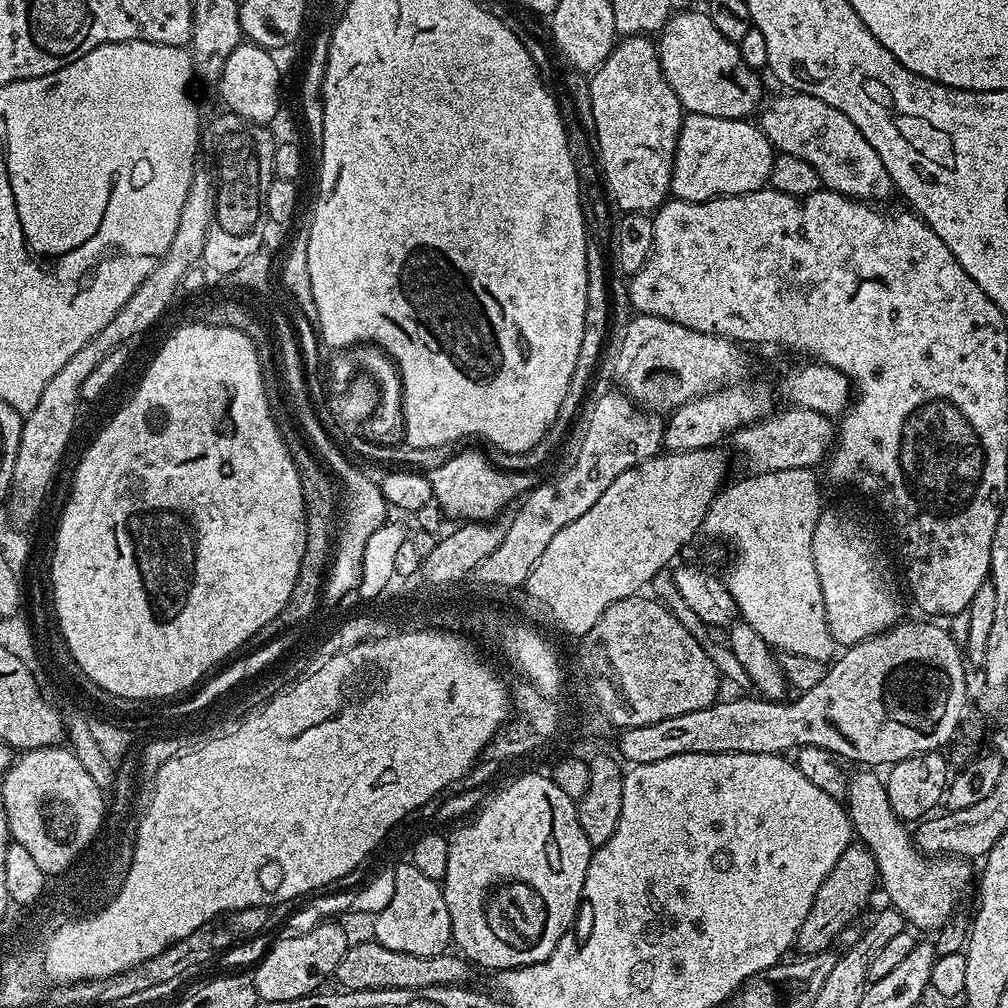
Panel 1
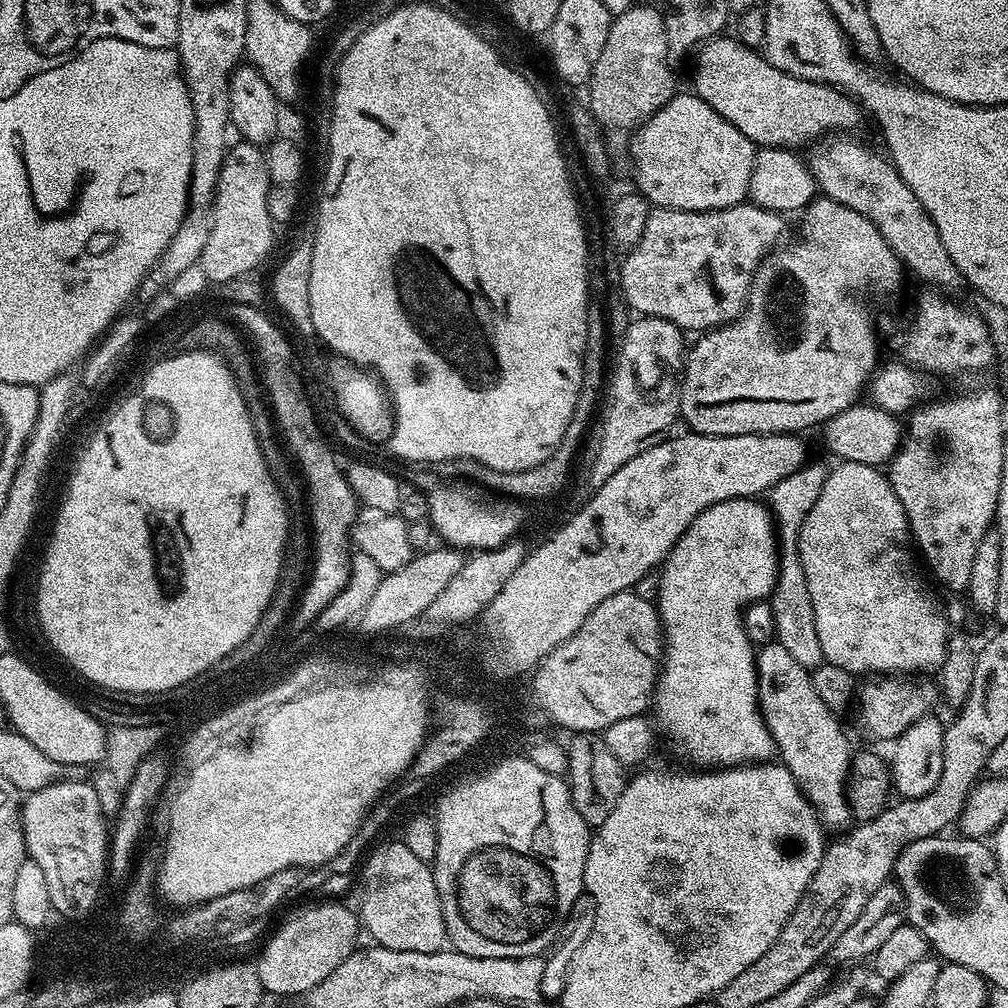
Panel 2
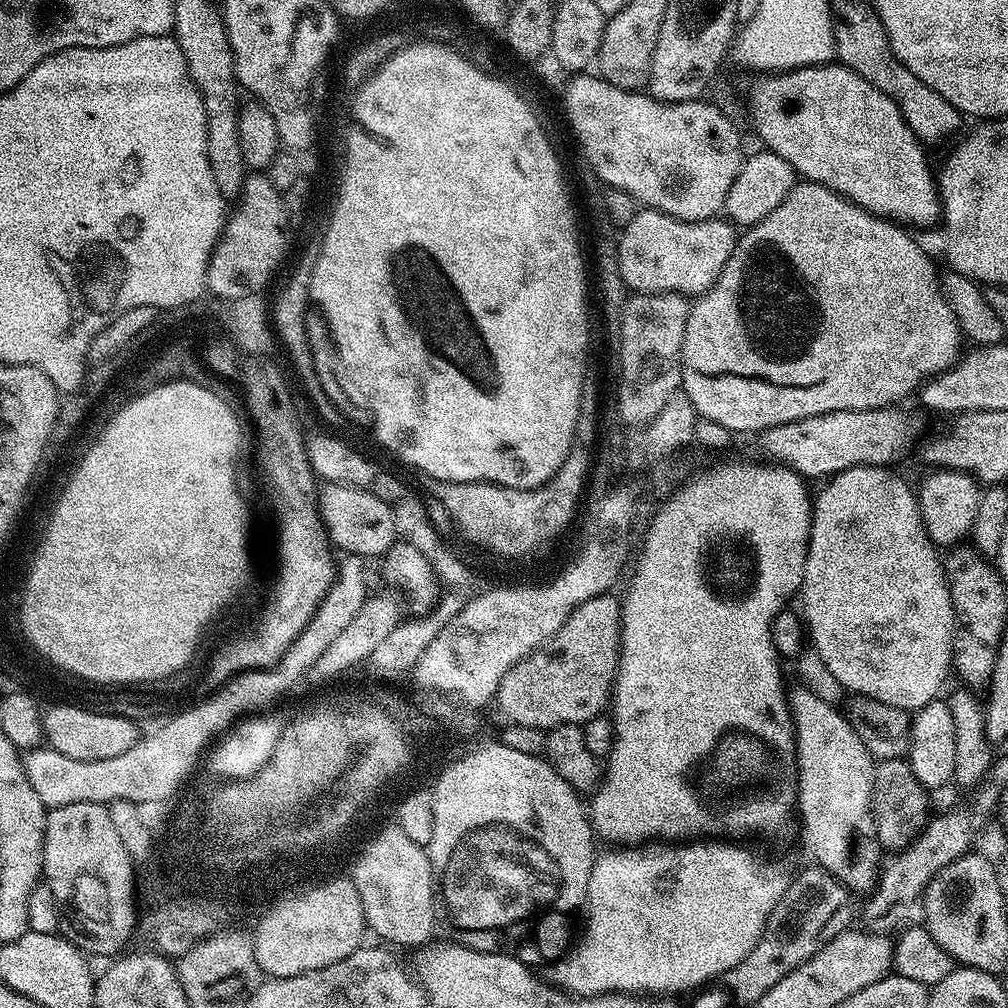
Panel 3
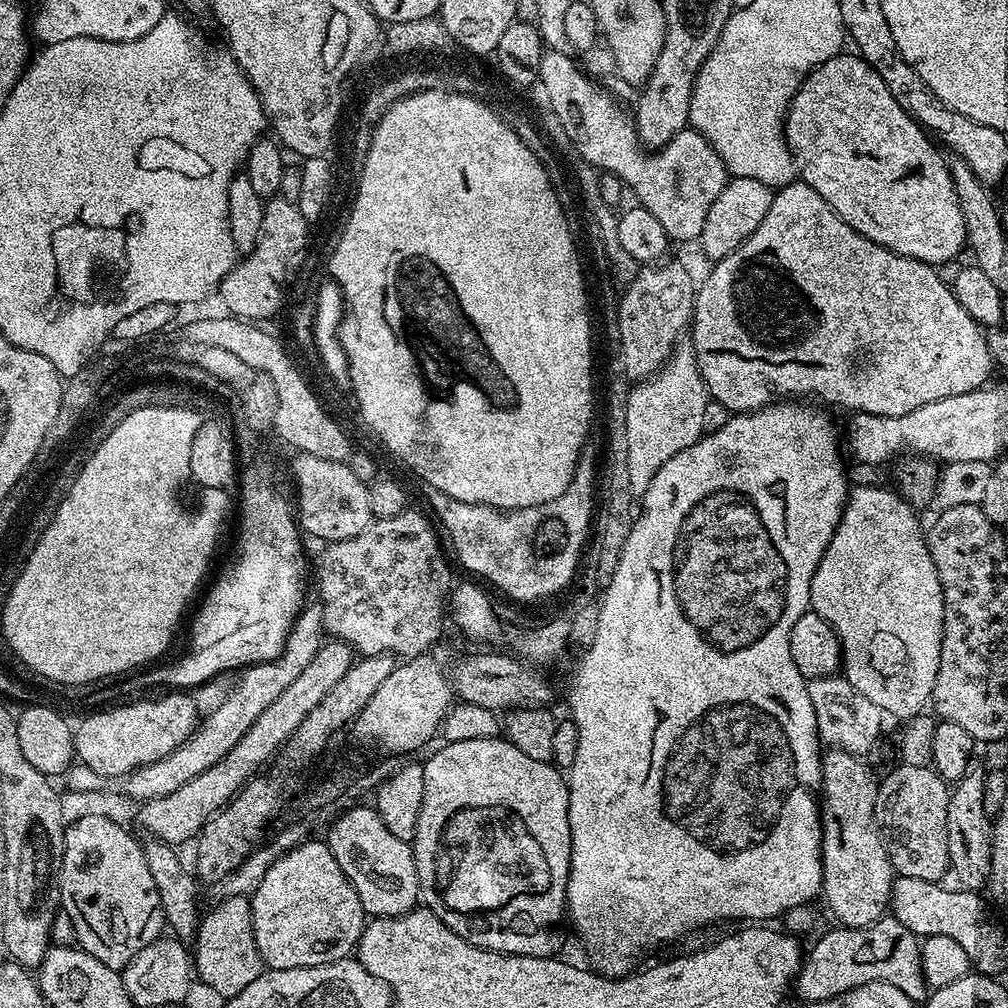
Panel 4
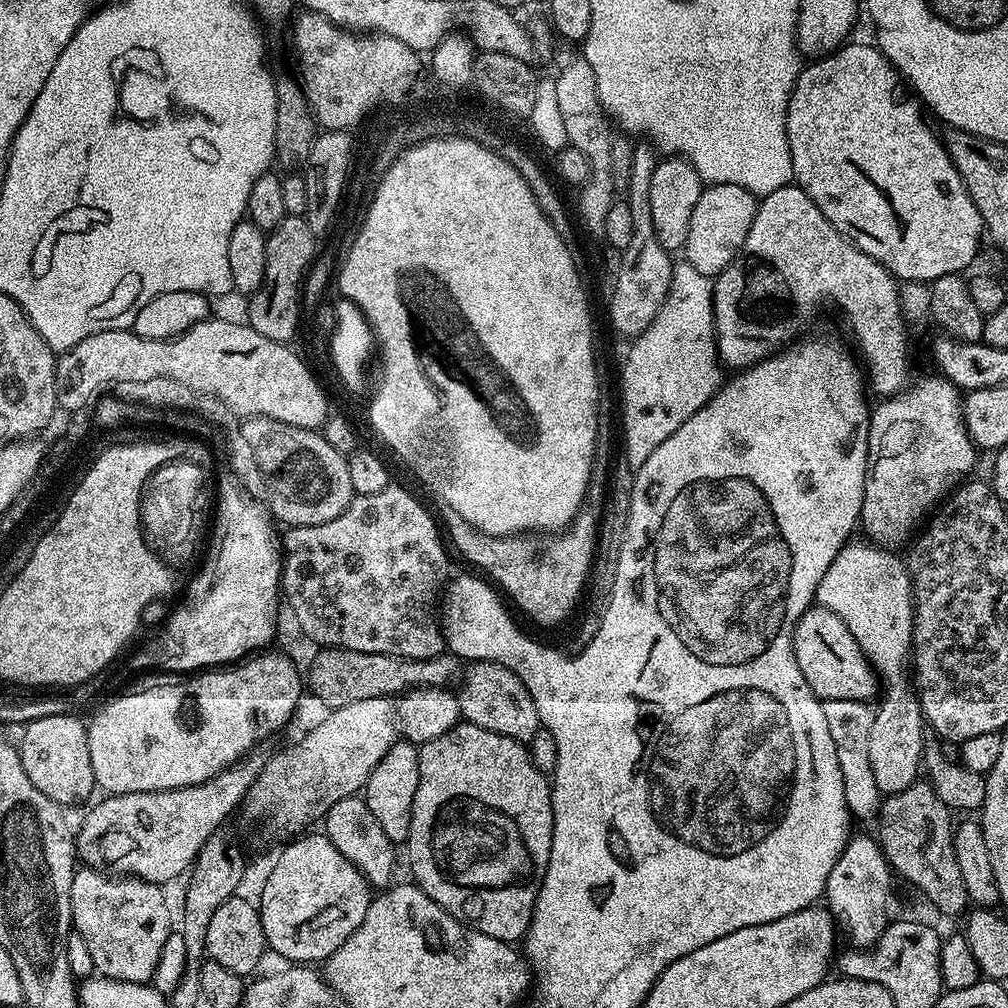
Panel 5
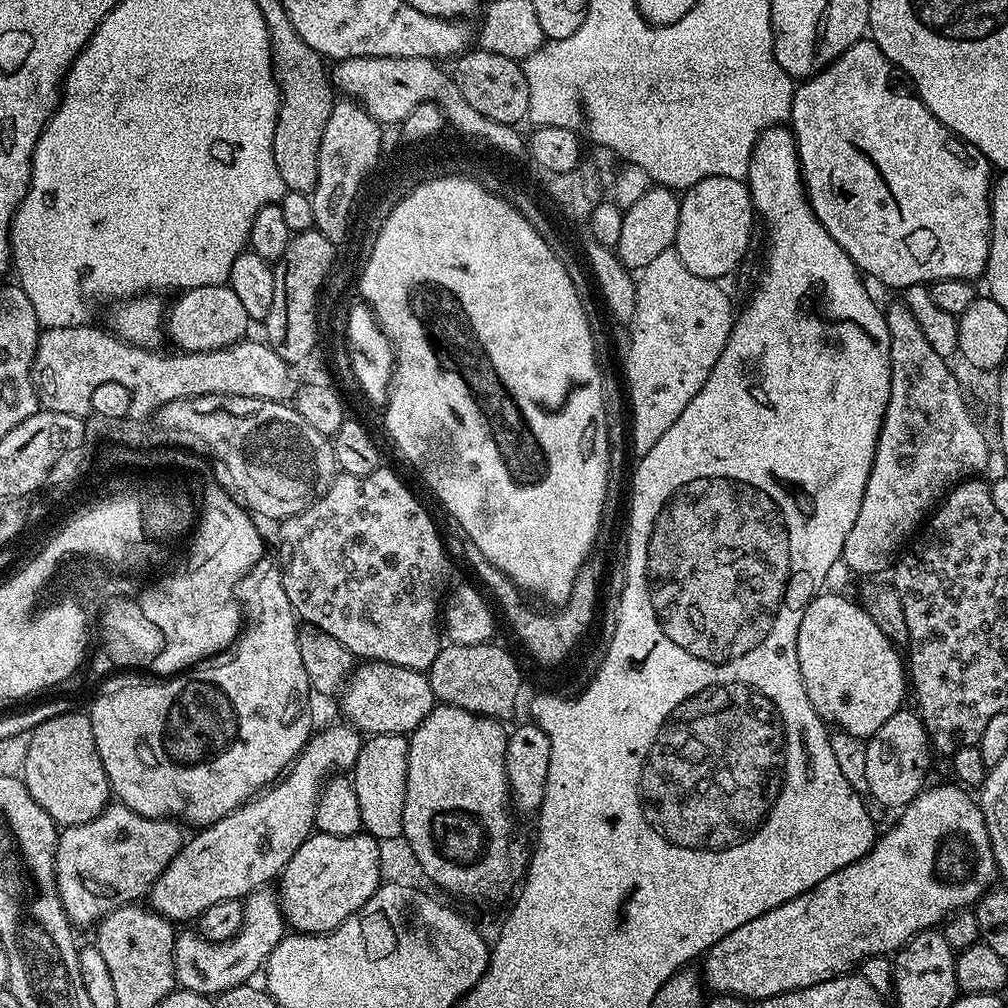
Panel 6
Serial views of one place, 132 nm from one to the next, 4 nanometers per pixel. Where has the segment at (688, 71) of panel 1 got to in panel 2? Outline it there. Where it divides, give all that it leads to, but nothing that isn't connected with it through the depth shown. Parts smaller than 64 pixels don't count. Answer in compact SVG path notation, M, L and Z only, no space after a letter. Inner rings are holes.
M717 38L715 40L707 41L695 53L696 56L696 73L692 76L692 84L694 87L695 95L701 96L706 103L708 103L715 112L722 114L722 118L726 118L726 122L730 122L730 126L738 126L738 130L742 130L742 134L746 134L746 138L750 138L753 144L760 148L790 148L793 150L800 150L803 144L811 145L813 142L819 141L821 138L827 137L829 134L839 133L841 130L852 130L856 123L859 122L860 116L862 117L862 109L847 92L841 92L839 88L834 88L830 84L822 84L820 82L810 82L803 80L797 76L786 74L782 70L778 70L765 58L757 49L747 48L747 46L735 38Z

